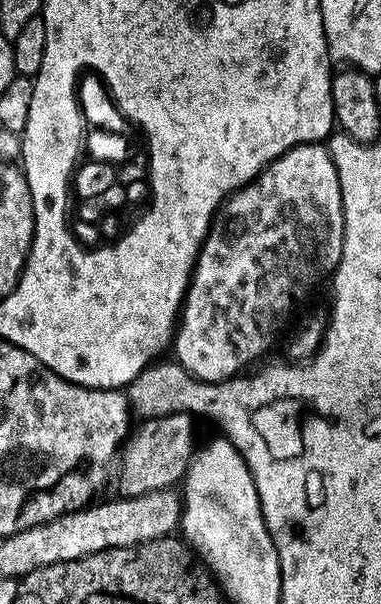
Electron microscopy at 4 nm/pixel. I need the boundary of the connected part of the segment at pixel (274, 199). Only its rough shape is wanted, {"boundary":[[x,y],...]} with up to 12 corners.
{"boundary":[[324,144],[221,206],[171,346],[200,381],[261,357],[343,255]]}

